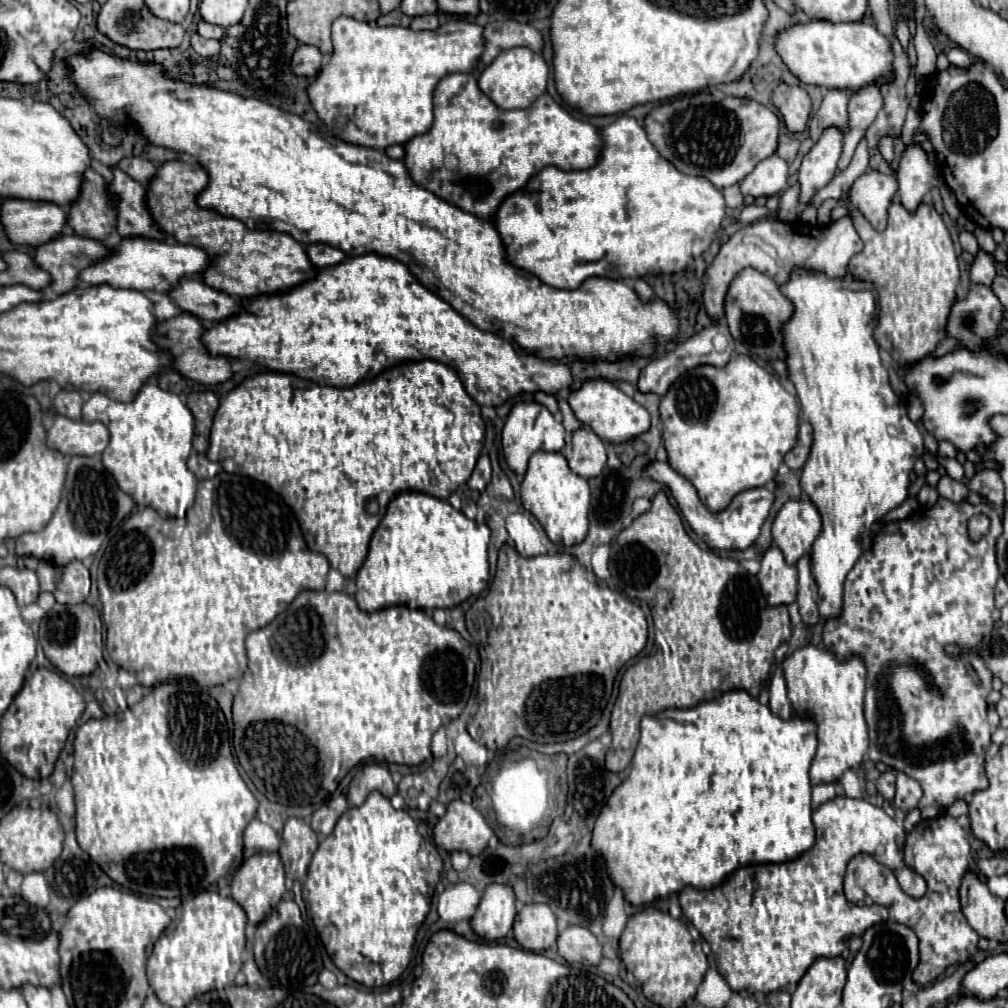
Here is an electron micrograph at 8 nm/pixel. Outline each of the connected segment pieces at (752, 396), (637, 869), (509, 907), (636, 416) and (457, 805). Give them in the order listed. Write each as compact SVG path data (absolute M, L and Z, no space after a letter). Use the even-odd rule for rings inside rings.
M747 355L733 357L725 367L701 365L683 373L661 399L659 413L669 465L695 485L701 503L711 511L723 511L737 493L769 483L783 463L785 453L795 447L799 429L797 397L787 393L777 377L767 373Z
M743 689L727 691L691 709L645 715L631 773L597 817L591 843L607 859L613 883L623 887L631 905L667 897L689 883L695 889L711 889L747 863L795 859L815 843L809 779L815 747L817 727L813 717L783 721Z
M491 883L483 899L471 917L471 927L475 933L487 941L495 941L505 937L513 929L513 921L517 915L515 893L509 885Z
M587 379L583 381L581 389L571 391L569 405L575 413L575 417L591 427L601 439L607 439L611 443L623 443L627 439L633 439L649 429L649 413L645 407L635 403L631 397L627 397L613 381L609 379Z
M451 801L447 813L437 821L433 829L433 839L445 851L467 851L469 855L479 855L489 839L493 829L485 817L469 803Z

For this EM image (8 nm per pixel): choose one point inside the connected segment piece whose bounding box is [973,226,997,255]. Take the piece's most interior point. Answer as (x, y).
(984, 238)

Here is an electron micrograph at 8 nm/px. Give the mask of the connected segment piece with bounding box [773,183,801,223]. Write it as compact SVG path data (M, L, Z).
M793 183L793 185L781 195L781 209L779 209L779 213L777 213L773 219L791 223L791 221L797 221L799 211L801 211L801 207L799 207L799 183Z

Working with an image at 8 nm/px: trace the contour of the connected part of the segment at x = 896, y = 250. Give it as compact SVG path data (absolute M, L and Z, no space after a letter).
M891 201L885 231L875 231L855 207L849 209L849 217L865 245L861 253L851 257L849 271L855 279L871 281L879 297L879 321L873 337L899 365L911 365L933 353L945 335L945 321L959 283L951 235L933 203L921 203L915 211L907 211L899 201Z

